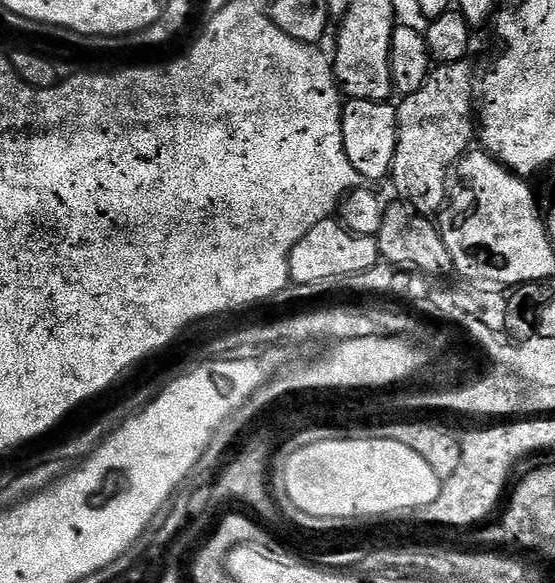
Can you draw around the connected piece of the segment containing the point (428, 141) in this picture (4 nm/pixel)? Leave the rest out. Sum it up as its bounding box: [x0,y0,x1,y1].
[392,63,476,217]

